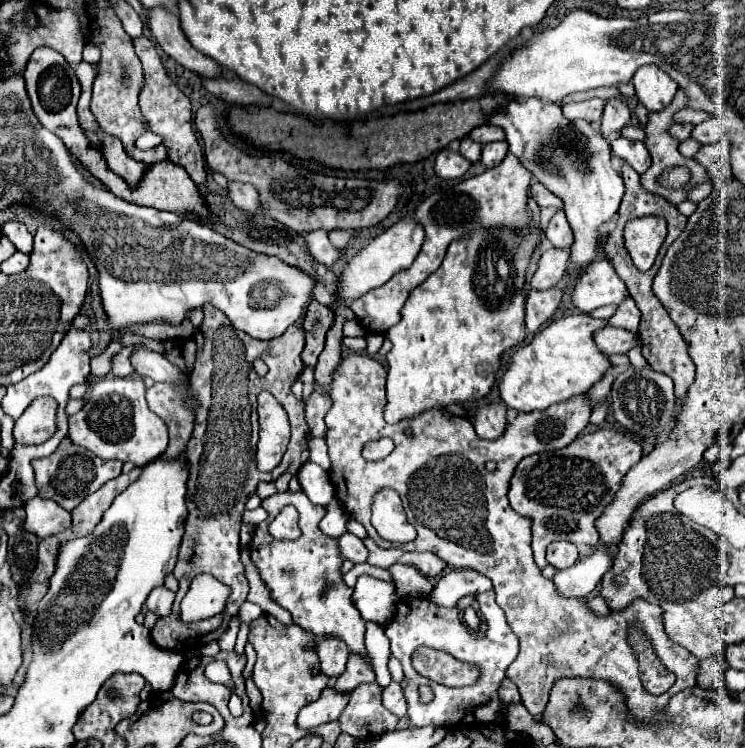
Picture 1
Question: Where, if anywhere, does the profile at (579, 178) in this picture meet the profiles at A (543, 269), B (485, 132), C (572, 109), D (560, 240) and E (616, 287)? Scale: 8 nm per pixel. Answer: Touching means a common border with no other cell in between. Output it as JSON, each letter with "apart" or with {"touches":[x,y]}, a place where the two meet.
{"A":{"touches":[568,265]},"B":{"touches":[499,128]},"C":{"touches":[573,119]},"D":{"touches":[570,227]},"E":{"touches":[583,269]}}

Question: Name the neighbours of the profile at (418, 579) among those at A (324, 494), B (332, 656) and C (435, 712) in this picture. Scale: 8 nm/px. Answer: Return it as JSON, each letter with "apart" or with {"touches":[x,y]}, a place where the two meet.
{"A":"apart","B":"apart","C":{"touches":[414,596]}}

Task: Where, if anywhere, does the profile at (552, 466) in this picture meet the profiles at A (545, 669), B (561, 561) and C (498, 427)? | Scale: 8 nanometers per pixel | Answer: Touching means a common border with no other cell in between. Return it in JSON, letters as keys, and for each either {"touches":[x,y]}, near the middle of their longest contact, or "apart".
{"A":{"touches":[523,515]},"B":{"touches":[555,541]},"C":"apart"}

